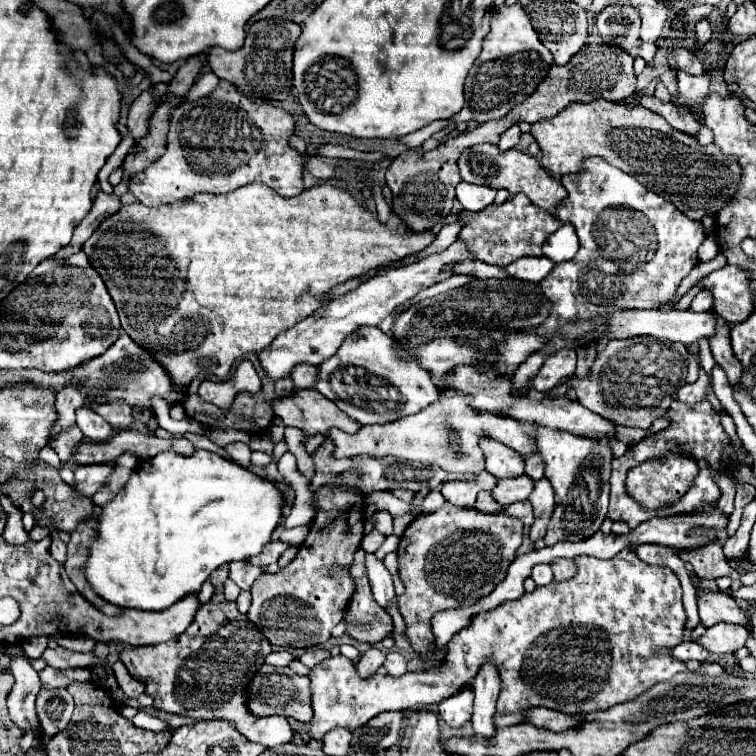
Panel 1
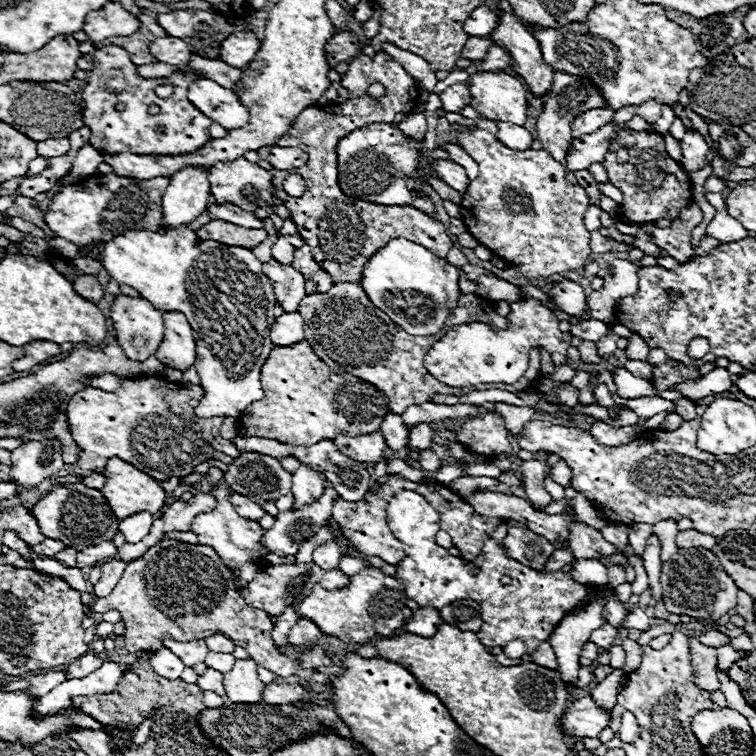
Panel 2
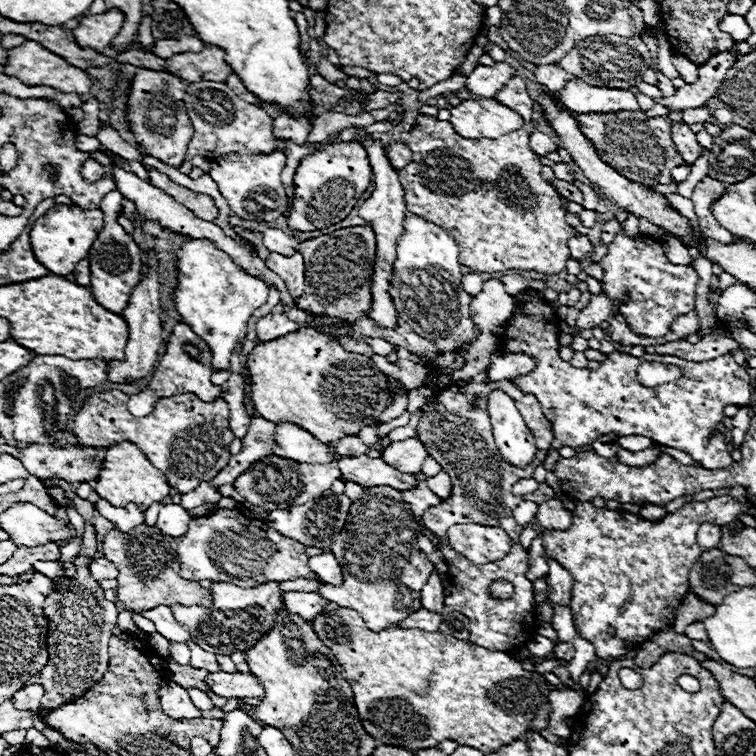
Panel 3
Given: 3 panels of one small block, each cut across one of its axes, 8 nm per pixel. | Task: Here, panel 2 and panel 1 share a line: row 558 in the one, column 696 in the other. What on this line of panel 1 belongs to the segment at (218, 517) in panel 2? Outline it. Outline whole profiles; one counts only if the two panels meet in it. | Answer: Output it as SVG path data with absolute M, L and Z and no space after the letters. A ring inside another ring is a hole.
M588 158L588 162L584 162L584 172L562 176L560 182L566 188L568 198L558 206L558 218L560 222L574 226L580 238L580 250L572 260L556 264L552 274L540 282L552 310L550 316L540 324L538 332L554 332L560 322L594 318L596 314L604 314L604 310L658 308L660 304L670 302L680 280L698 264L696 250L704 242L704 226L700 222L692 222L670 202L644 190L636 178L610 166L602 158Z

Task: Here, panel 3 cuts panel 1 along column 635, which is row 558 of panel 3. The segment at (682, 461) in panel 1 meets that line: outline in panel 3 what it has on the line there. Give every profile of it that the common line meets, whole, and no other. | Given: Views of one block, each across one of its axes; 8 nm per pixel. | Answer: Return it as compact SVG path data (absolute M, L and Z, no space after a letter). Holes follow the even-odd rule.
M480 524L452 526L448 530L448 544L476 564L494 562L510 550L510 538L506 532Z

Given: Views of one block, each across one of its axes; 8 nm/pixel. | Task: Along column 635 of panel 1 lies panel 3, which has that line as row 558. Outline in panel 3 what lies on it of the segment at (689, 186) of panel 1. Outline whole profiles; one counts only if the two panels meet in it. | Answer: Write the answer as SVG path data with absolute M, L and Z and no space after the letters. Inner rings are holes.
M136 526L128 534L112 528L104 536L104 546L102 546L104 556L114 562L114 566L120 570L118 574L118 600L124 602L126 608L134 612L144 612L154 606L170 606L174 602L182 606L210 606L212 596L206 588L202 588L194 580L186 580L178 574L178 552L176 552L176 540L162 534L156 526Z

